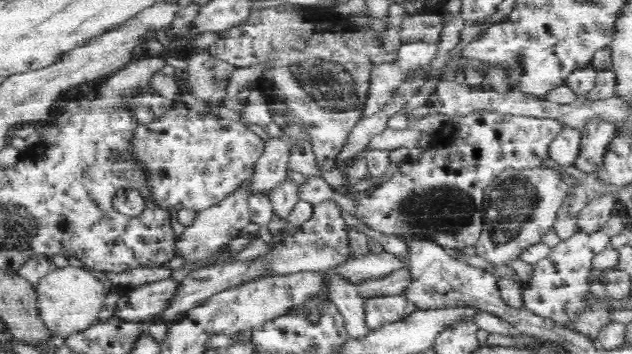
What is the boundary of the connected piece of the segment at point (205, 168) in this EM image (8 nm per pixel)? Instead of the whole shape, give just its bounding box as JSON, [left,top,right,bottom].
[135,101,264,211]

